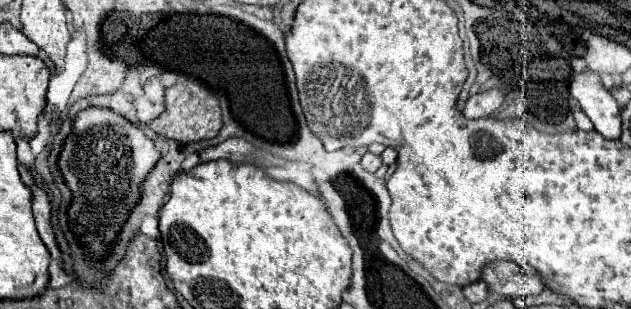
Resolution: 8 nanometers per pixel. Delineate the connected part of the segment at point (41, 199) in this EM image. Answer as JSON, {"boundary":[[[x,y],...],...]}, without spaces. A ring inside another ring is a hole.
{"boundary":[[[18,165],[18,169],[20,169],[20,175],[22,175],[24,183],[26,183],[28,187],[32,187],[32,191],[34,191],[34,205],[32,205],[32,209],[34,209],[36,229],[38,229],[38,233],[40,233],[44,245],[48,247],[52,259],[54,259],[58,265],[62,265],[62,251],[60,251],[60,247],[58,247],[56,233],[54,233],[54,229],[52,229],[52,223],[50,223],[50,201],[48,201],[48,195],[32,183],[32,177],[30,177],[30,173],[28,173],[24,167]]]}

